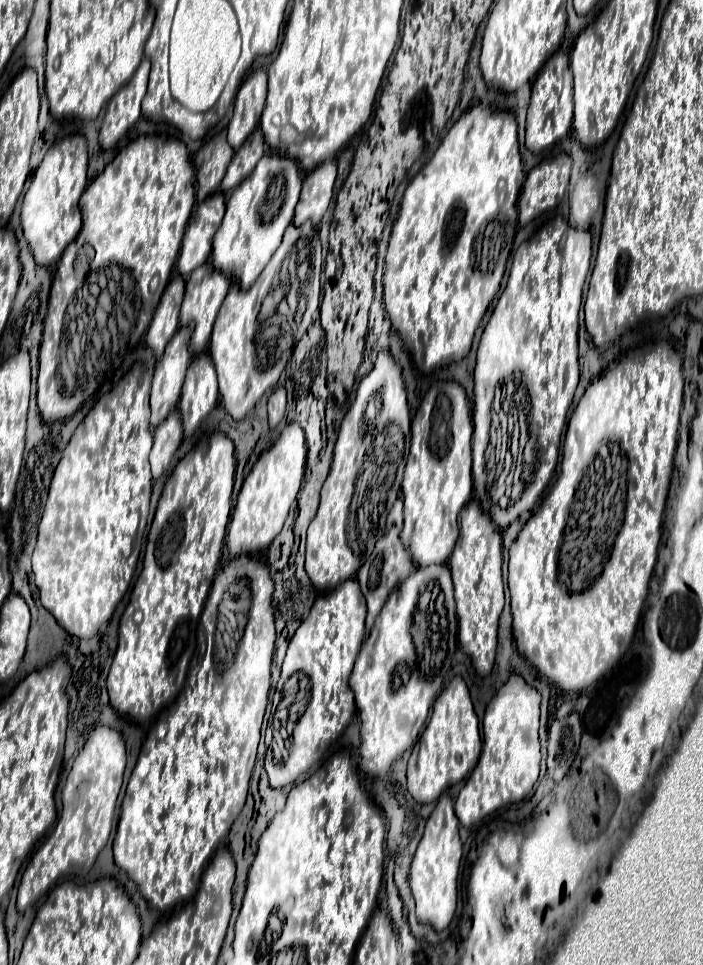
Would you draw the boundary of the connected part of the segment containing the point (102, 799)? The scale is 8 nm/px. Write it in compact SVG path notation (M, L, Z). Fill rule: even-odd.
M99 726L91 732L85 746L77 754L73 768L69 772L67 784L63 788L61 818L49 832L45 844L33 854L31 862L27 864L23 872L19 894L17 894L19 912L35 904L57 882L57 878L67 872L75 844L89 844L89 866L95 862L99 850L107 844L109 834L111 834L113 812L115 812L117 796L121 790L121 782L123 782L125 760L127 760L125 758L125 738L121 732L109 726Z

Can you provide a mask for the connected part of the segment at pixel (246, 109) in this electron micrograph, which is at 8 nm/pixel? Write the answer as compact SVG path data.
M255 68L241 84L233 100L233 118L227 126L227 142L237 150L245 138L255 130L267 96L267 74Z

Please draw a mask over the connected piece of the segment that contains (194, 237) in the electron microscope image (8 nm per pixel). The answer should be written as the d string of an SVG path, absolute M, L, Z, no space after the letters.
M215 192L205 198L193 212L177 260L179 274L187 276L197 266L201 266L201 262L207 262L211 254L213 234L217 232L217 226L221 224L221 218L225 214L225 202L225 194Z

